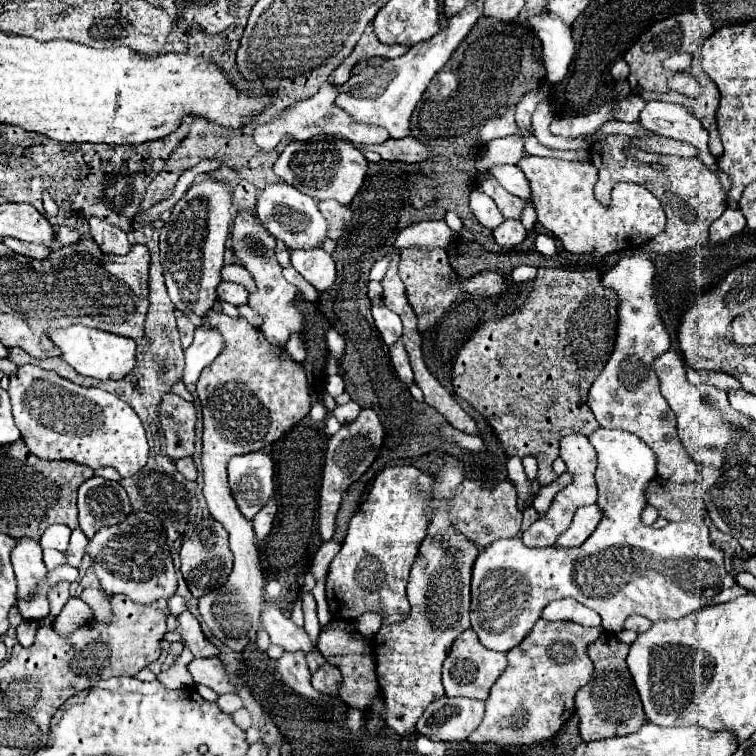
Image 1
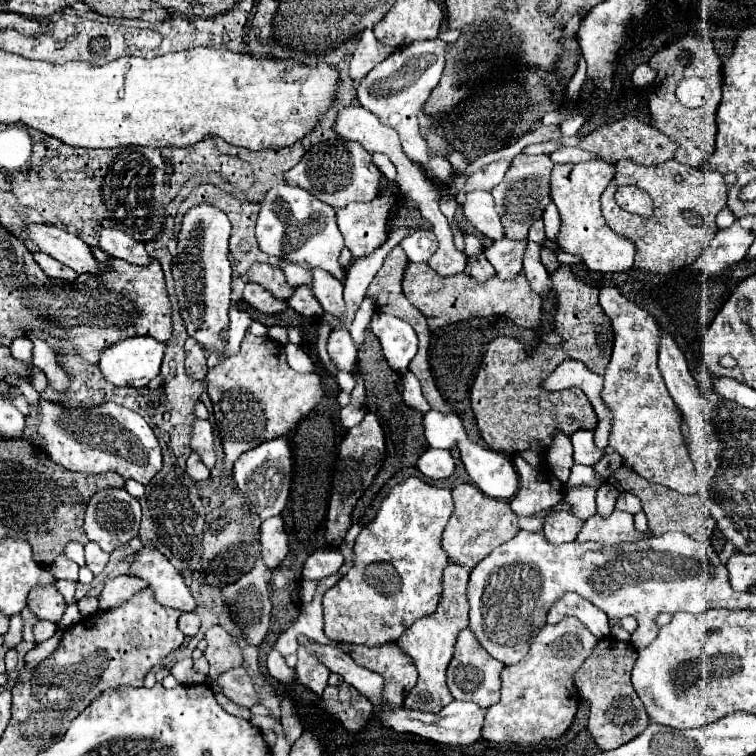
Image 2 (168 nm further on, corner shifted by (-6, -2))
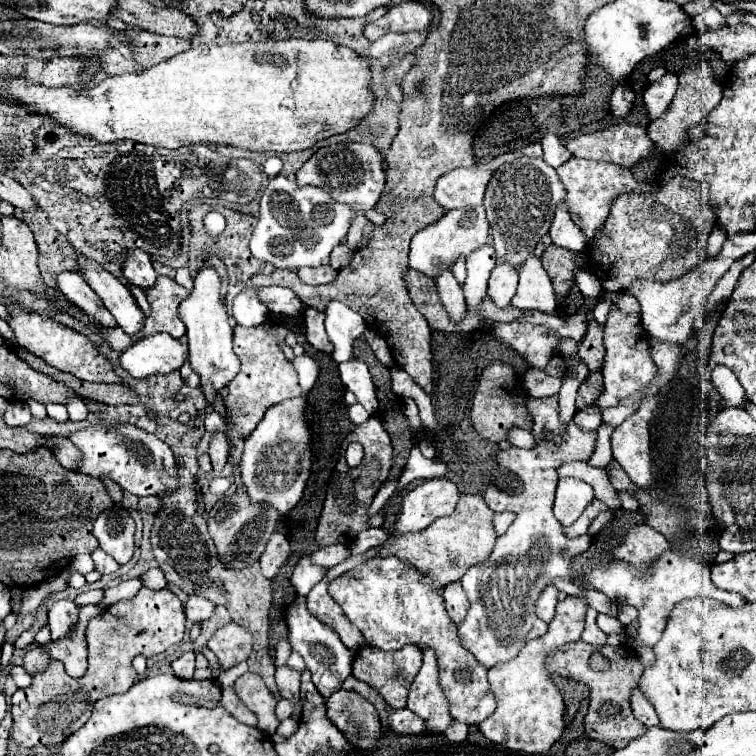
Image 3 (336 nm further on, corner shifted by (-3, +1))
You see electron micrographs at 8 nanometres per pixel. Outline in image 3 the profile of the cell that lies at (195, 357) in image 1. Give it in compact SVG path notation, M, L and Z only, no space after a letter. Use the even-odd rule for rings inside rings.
M243 290L235 300L233 300L233 314L235 322L239 326L259 326L267 318L267 306L259 302L255 296L255 290Z

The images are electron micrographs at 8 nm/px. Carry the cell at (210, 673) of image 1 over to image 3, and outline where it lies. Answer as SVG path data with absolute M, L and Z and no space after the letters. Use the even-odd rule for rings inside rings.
M247 672L243 676L239 676L233 684L235 694L239 696L239 700L257 716L257 728L269 736L275 734L275 728L279 726L279 720L275 718L275 698L273 694L267 690L267 686L263 684L261 676Z

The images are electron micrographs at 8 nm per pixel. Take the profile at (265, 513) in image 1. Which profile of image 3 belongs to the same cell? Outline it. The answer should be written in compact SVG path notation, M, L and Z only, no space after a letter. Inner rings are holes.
M273 532L267 546L265 546L265 552L261 554L259 558L259 564L261 564L261 572L265 578L273 578L279 570L279 566L287 560L291 548L289 548L289 542L287 538L281 534L281 532Z

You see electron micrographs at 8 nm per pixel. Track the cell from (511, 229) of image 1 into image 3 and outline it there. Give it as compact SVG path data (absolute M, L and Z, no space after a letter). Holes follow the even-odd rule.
M507 260L497 262L497 266L491 272L487 296L493 298L493 302L503 308L511 302L517 290L517 268L513 268Z

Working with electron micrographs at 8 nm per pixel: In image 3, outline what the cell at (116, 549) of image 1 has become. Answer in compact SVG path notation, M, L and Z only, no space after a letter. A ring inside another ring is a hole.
M187 594L187 600L185 600L185 616L191 620L191 622L203 622L207 618L211 618L213 614L213 608L215 604L197 596L197 594Z

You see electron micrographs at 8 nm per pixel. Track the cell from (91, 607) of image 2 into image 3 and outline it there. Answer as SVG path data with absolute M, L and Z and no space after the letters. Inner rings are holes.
M87 604L87 606L79 606L79 620L75 624L75 630L69 638L57 640L57 642L49 642L47 650L49 656L55 660L61 660L65 664L65 670L69 672L69 676L83 676L87 670L87 642L85 642L85 628L89 618L97 616L101 612L99 606L95 604Z

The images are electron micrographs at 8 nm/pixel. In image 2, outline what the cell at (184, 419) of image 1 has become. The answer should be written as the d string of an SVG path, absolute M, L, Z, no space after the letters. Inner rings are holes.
M196 419L192 429L192 451L198 451L204 465L208 469L214 469L216 465L216 453L214 453L214 433L210 421Z

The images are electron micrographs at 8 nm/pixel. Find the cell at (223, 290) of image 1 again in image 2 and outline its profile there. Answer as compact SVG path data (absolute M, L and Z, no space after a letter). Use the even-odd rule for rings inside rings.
M248 283L244 287L244 293L242 293L242 299L252 305L254 309L262 311L262 313L280 313L288 307L288 303L284 299L276 299L274 295L270 295L270 291L266 291L262 285L258 283Z

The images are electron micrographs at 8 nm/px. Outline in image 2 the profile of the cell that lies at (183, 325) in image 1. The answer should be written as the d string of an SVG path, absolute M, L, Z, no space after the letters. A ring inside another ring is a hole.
M192 337L186 339L186 373L190 375L190 379L196 379L196 381L202 381L208 373L206 353Z

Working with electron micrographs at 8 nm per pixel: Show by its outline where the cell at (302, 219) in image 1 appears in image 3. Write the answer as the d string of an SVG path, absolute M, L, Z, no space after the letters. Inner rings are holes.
M275 176L261 196L257 226L251 236L251 254L277 268L297 270L301 266L321 266L329 260L335 246L345 240L355 212L345 204L331 200L327 192L315 186L297 186L293 176Z

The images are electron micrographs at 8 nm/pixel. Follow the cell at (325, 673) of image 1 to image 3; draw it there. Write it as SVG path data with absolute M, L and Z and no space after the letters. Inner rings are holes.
M337 690L327 698L327 718L347 736L347 740L363 750L375 748L381 724L375 706L353 690Z

